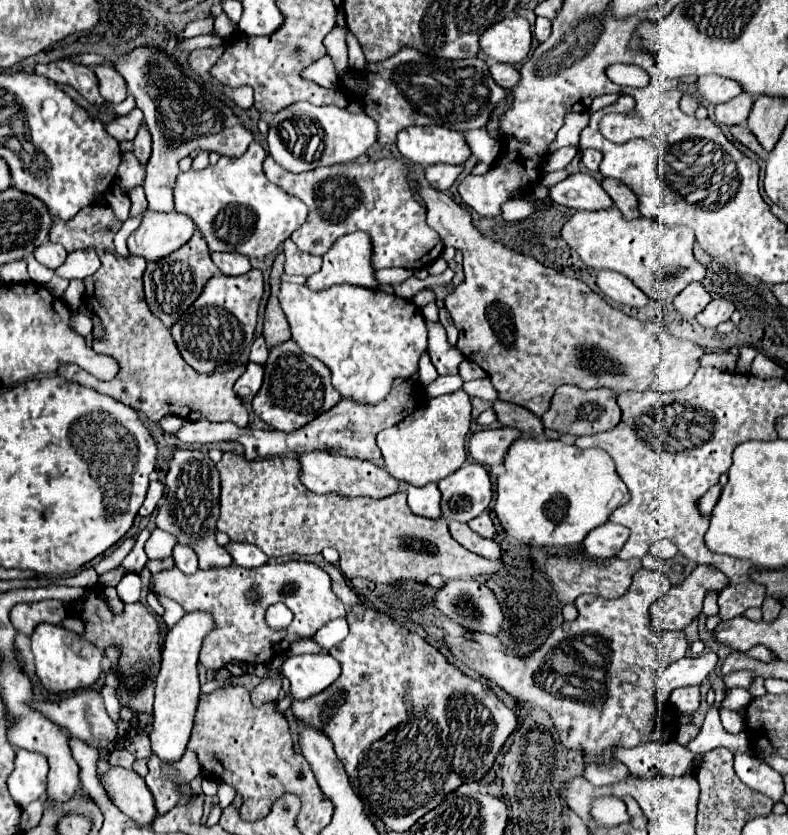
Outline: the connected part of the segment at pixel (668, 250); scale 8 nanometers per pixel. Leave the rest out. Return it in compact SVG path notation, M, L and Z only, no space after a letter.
M611 206L599 212L575 212L561 228L561 238L579 258L593 270L615 270L627 276L649 300L673 300L685 284L705 278L705 268L693 256L693 230L685 226L659 226L649 218L625 220L621 212Z

